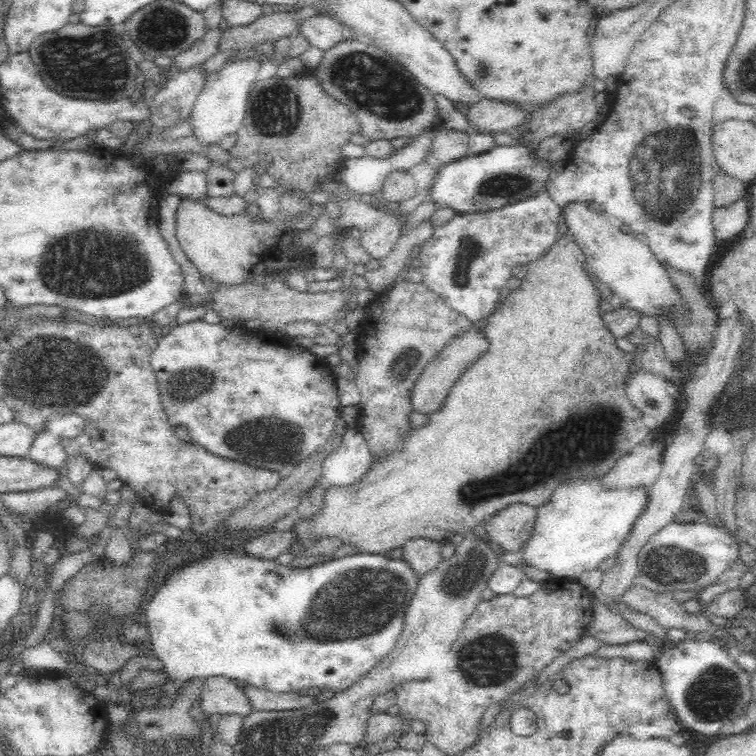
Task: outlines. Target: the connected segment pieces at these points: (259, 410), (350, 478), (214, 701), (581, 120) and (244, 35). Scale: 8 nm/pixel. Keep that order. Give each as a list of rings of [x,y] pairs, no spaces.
[[[204,319],[194,320],[171,325],[170,334],[162,336],[156,348],[151,352],[149,358],[151,367],[154,369],[155,379],[159,390],[160,402],[166,417],[166,422],[173,430],[184,430],[191,436],[194,444],[205,448],[208,452],[219,456],[238,460],[258,468],[269,468],[289,475],[294,467],[297,467],[308,455],[315,453],[332,436],[338,418],[341,418],[343,410],[336,375],[332,372],[332,366],[328,363],[327,357],[318,356],[304,347],[296,339],[282,335],[277,337],[273,332],[266,332],[256,325],[240,323],[233,327],[223,326],[222,323],[210,324]]]
[[[347,426],[340,446],[324,460],[327,487],[346,488],[364,480],[373,463],[363,434],[358,427]]]
[[[211,677],[203,681],[201,690],[204,714],[250,716],[254,707],[250,699],[230,679]]]
[[[590,85],[577,94],[564,96],[553,106],[542,110],[542,112],[536,112],[533,116],[528,116],[525,123],[526,125],[530,125],[532,134],[522,141],[526,141],[528,143],[540,143],[547,137],[575,134],[585,125],[595,125],[601,119],[599,115],[601,109],[596,106],[596,94],[596,90],[592,85]]]
[[[296,8],[295,12],[272,12],[260,16],[256,22],[248,26],[228,28],[222,36],[220,49],[250,49],[259,42],[273,42],[282,37],[300,33],[302,22],[318,14],[314,8]]]

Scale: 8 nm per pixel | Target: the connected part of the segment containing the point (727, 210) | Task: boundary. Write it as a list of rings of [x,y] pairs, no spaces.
[[[747,195],[729,206],[715,208],[713,229],[719,242],[746,230],[752,206],[751,198]]]

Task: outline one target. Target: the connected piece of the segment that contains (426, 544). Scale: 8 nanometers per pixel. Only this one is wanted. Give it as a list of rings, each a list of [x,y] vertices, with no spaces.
[[[413,539],[402,546],[401,560],[412,569],[418,577],[422,577],[441,562],[440,550],[442,542],[432,542],[426,539]]]

